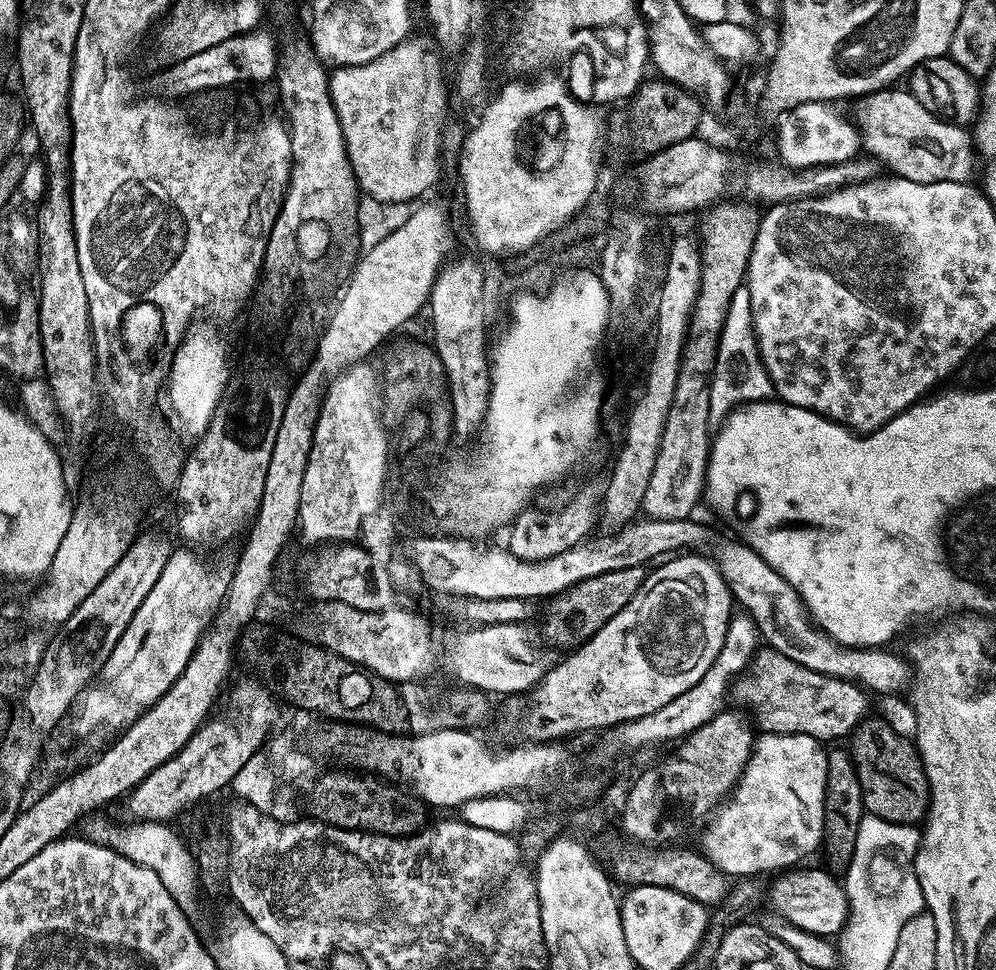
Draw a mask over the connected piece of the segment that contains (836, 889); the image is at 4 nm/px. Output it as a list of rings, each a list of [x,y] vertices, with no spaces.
[[[797,866],[777,875],[776,885],[773,883],[770,888],[770,900],[772,898],[776,903],[781,918],[792,923],[793,929],[801,928],[810,934],[835,937],[844,931],[848,923],[849,906],[843,883],[820,868],[804,867],[808,866]]]

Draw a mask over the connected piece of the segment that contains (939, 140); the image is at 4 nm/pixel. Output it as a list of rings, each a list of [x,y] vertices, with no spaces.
[[[902,88],[868,94],[857,102],[852,116],[863,151],[879,163],[886,163],[893,175],[923,184],[938,181],[967,183],[971,179],[976,152],[969,131],[926,110],[911,91]]]

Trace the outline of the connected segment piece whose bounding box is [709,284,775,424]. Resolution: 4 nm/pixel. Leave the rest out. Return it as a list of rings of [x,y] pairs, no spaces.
[[[746,284],[740,285],[734,292],[729,306],[721,338],[721,352],[718,365],[711,377],[710,414],[711,423],[718,424],[729,412],[741,404],[768,400],[775,397],[775,388],[765,364],[761,362],[760,349],[753,330],[753,310],[750,306],[750,290]]]

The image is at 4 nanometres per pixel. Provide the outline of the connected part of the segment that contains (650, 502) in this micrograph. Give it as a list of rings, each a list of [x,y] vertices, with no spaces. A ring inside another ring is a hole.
[[[666,424],[659,442],[658,459],[650,474],[649,485],[641,511],[645,517],[656,521],[680,520],[691,517],[698,500],[703,497],[707,485],[708,456],[711,452],[712,428],[700,428],[700,424]]]

